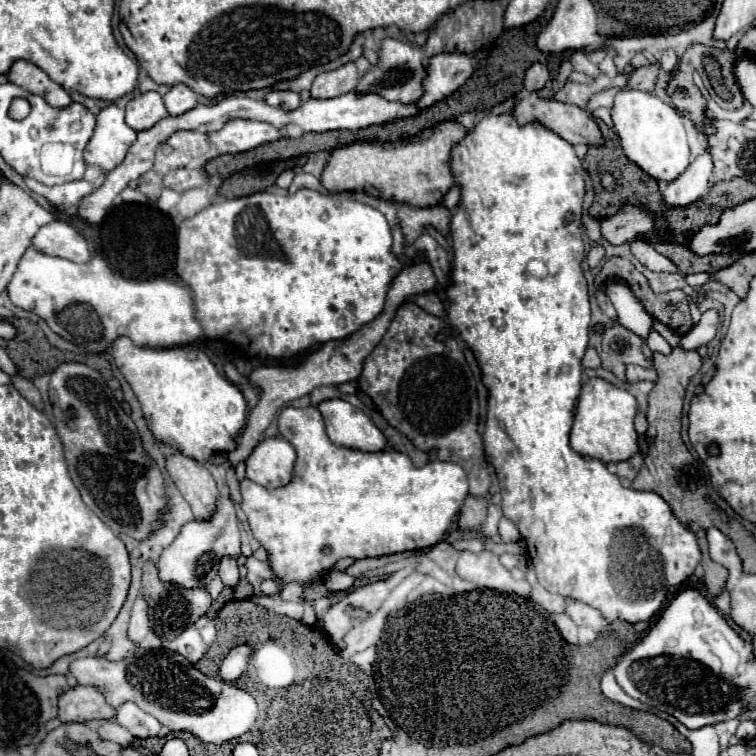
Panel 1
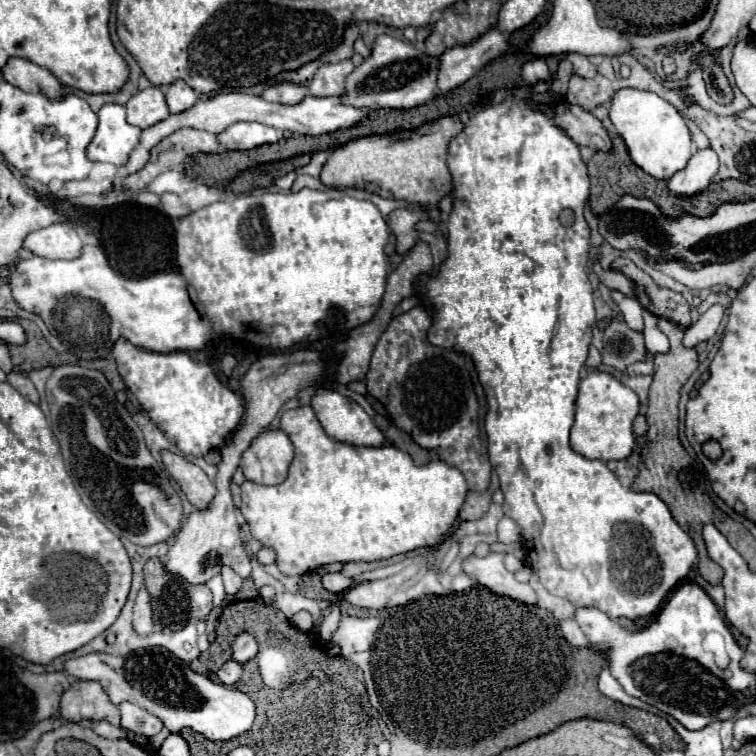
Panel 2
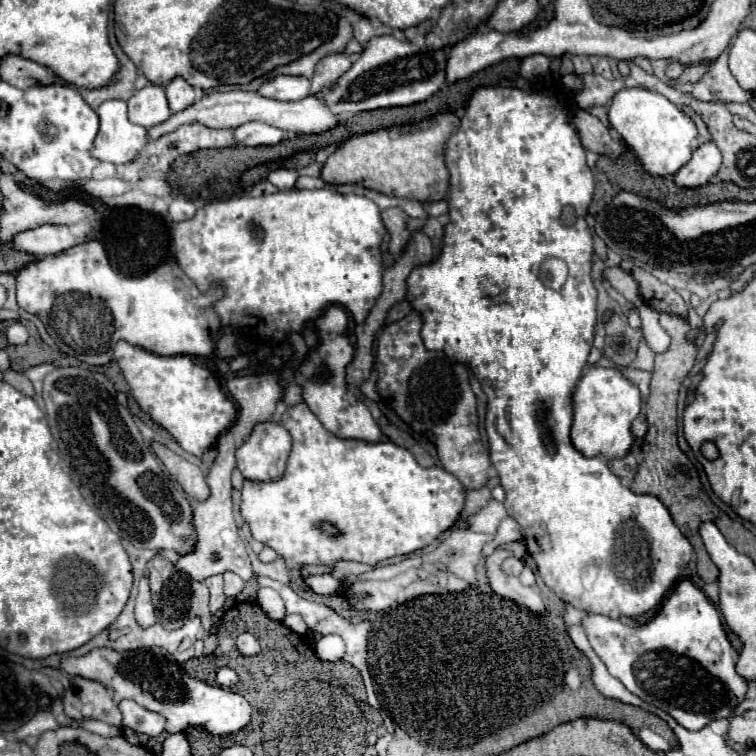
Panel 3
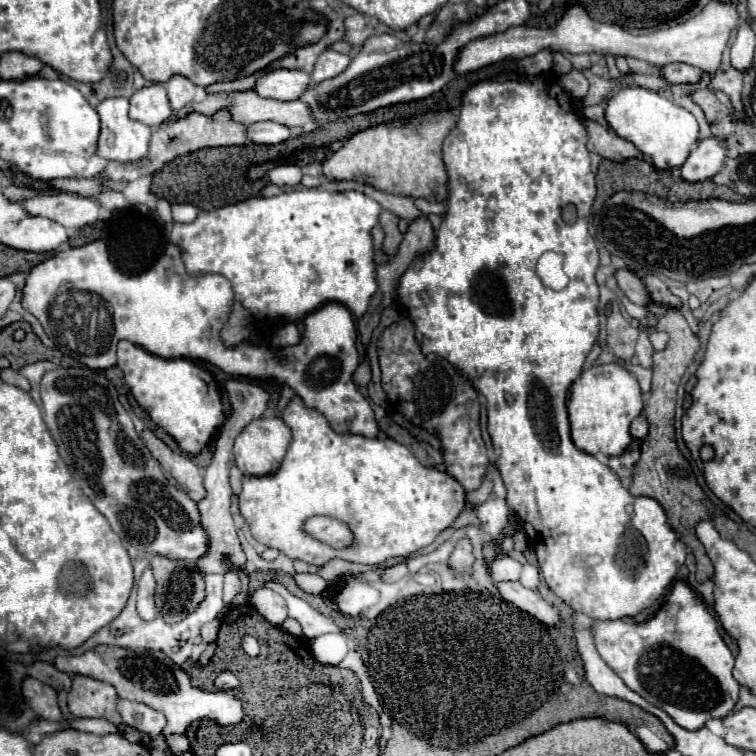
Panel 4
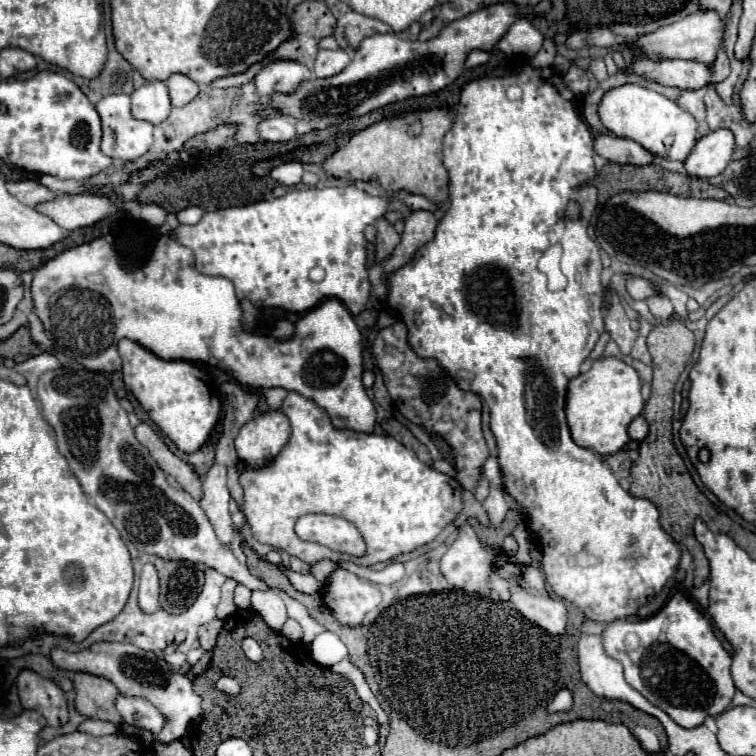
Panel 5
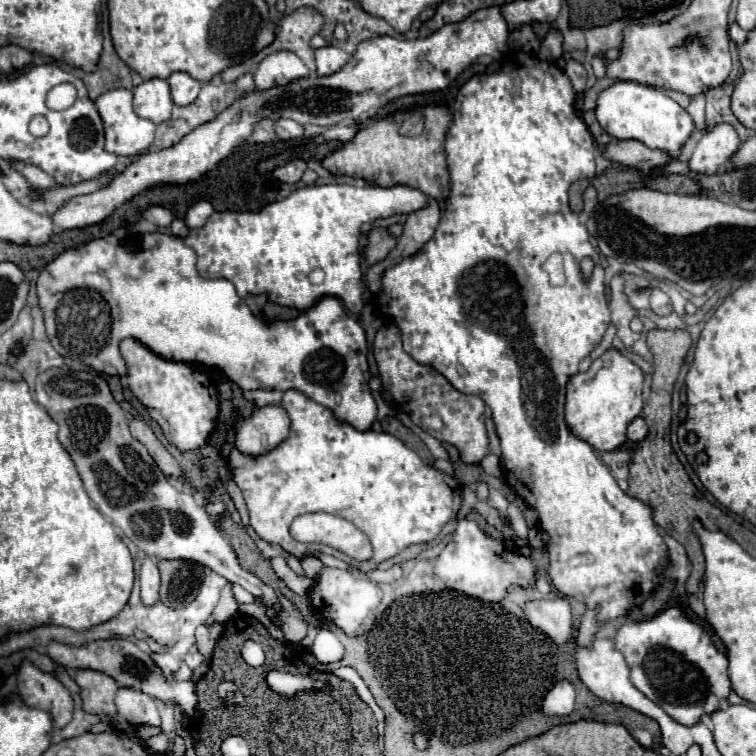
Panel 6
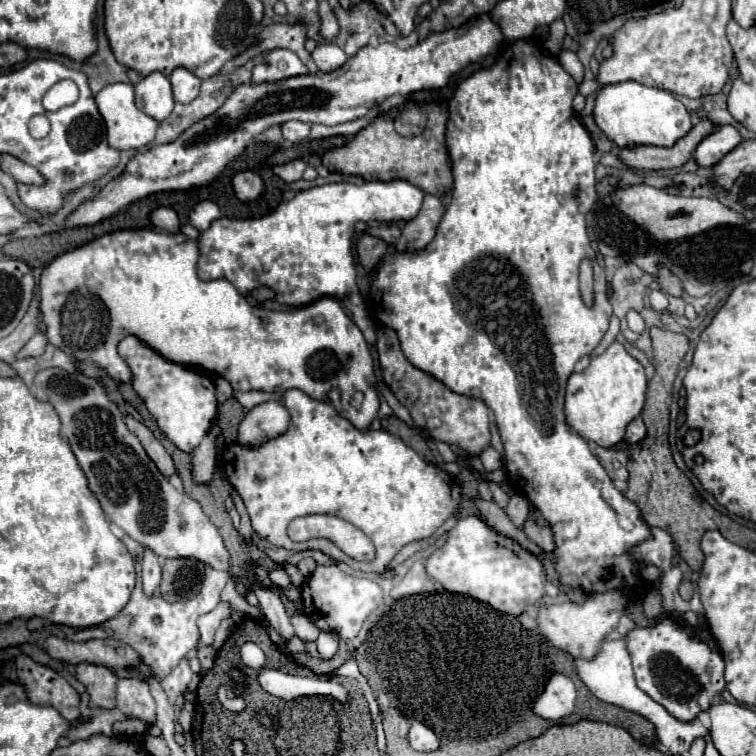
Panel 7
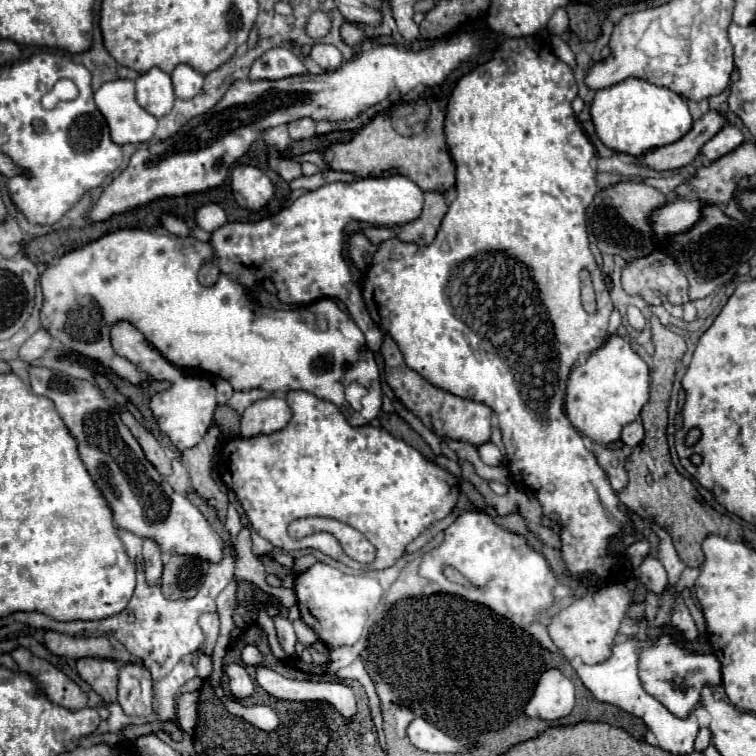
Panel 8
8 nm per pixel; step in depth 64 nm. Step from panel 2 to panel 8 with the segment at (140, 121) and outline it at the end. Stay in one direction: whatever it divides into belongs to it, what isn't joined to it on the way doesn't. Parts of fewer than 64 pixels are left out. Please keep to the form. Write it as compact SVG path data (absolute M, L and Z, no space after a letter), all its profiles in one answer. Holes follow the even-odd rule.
M152 68L136 78L136 102L140 102L140 106L144 106L144 110L148 110L152 116L162 118L168 114L174 106L174 100L176 96L170 74Z

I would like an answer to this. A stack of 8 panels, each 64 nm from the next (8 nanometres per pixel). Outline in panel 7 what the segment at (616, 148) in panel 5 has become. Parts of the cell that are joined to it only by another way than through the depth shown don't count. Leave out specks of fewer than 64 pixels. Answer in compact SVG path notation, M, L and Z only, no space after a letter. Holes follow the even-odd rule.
M702 118L694 128L672 148L658 148L658 146L626 146L618 150L618 158L636 170L662 170L662 168L678 168L682 166L694 148L700 144L704 136L714 130L714 124Z

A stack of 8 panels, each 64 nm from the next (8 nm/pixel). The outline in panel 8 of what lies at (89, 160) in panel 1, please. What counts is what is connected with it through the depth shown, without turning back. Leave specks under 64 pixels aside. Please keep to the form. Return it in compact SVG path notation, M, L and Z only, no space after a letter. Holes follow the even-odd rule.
M114 80L114 82L102 84L100 90L94 92L94 100L96 100L98 110L104 114L106 122L108 122L112 142L124 146L124 144L140 144L140 142L152 140L158 120L152 114L148 114L142 106L138 106L138 102L134 98L134 82L132 80Z

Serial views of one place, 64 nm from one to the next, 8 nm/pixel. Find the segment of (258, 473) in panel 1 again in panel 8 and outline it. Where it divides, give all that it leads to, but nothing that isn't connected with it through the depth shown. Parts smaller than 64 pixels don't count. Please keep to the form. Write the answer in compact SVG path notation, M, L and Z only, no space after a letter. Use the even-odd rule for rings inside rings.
M270 396L266 400L258 400L246 408L240 422L240 436L254 438L258 434L274 434L282 430L292 418L290 406L280 396Z

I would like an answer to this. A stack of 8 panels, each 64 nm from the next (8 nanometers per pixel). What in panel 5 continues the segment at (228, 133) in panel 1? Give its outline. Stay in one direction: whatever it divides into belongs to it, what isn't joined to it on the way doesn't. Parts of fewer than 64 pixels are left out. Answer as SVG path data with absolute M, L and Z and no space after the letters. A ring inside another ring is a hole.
M272 116L258 124L258 136L266 142L288 142L296 138L296 122L288 116Z

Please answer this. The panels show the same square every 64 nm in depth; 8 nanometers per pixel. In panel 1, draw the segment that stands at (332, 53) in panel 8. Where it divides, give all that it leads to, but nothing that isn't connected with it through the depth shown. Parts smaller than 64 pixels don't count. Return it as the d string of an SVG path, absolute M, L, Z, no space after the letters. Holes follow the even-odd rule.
M350 62L338 70L318 74L310 92L312 92L312 98L336 98L354 90L356 82L358 82L358 70Z

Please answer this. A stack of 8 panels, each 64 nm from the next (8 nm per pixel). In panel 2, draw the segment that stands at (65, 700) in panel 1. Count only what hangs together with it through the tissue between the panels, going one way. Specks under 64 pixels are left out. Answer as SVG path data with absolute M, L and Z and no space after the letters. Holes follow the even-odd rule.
M74 682L60 698L60 714L66 722L106 720L120 724L120 710L108 700L98 682Z

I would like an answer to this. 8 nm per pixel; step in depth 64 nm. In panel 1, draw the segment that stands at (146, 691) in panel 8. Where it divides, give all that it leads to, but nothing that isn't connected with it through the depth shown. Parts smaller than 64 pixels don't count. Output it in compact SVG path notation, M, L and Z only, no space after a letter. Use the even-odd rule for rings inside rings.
M126 702L116 710L116 722L124 726L134 738L152 738L160 732L160 722L148 712L140 710L134 702Z

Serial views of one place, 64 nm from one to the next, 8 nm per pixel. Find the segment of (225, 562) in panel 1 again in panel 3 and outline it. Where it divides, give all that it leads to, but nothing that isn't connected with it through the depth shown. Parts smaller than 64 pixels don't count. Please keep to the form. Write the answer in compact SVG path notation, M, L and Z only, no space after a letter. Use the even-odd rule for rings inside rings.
M232 572L224 574L224 592L228 598L236 598L244 588L244 580Z

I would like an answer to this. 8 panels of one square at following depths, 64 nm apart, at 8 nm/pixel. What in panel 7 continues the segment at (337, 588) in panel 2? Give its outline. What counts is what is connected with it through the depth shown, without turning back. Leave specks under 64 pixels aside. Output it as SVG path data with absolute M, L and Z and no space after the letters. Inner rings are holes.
M282 564L282 566L276 566L276 568L270 572L270 580L272 580L276 586L280 586L280 588L294 588L290 576L288 576L286 570L284 570L284 564Z

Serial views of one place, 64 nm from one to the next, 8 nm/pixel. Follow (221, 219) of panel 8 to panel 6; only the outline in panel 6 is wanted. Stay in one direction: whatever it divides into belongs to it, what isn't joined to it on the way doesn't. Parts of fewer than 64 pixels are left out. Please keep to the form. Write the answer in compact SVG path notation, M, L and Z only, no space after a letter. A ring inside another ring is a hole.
M198 202L186 212L184 222L188 228L200 228L200 226L204 226L204 222L210 218L212 212L214 212L214 208L210 202Z

